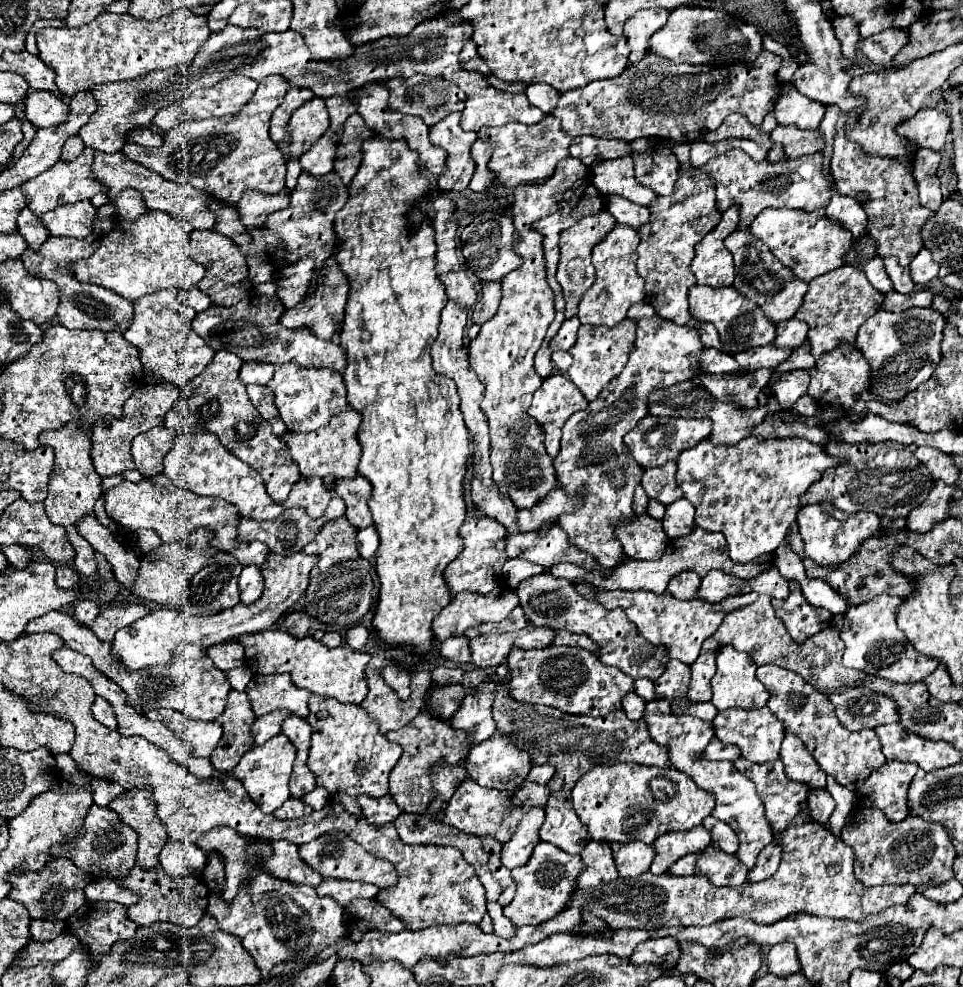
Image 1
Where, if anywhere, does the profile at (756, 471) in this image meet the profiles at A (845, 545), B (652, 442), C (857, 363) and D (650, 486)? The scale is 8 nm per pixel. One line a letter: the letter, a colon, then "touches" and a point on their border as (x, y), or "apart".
A: touches (797, 513)
B: touches (691, 448)
C: apart
D: touches (677, 481)

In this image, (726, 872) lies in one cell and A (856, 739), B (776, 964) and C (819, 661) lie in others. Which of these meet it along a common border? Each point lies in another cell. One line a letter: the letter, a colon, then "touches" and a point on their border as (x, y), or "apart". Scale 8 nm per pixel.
A: apart
B: apart
C: apart

